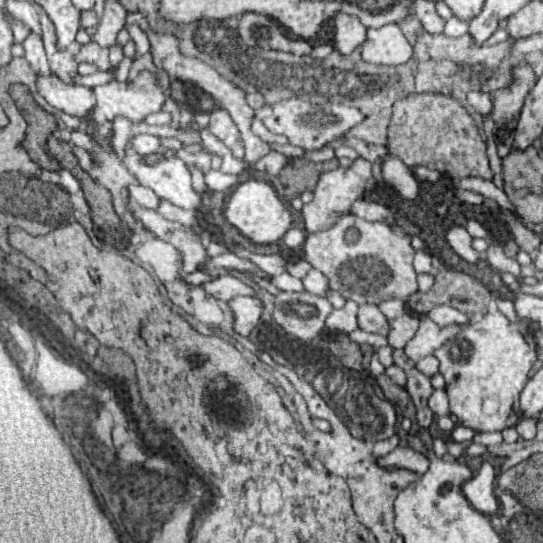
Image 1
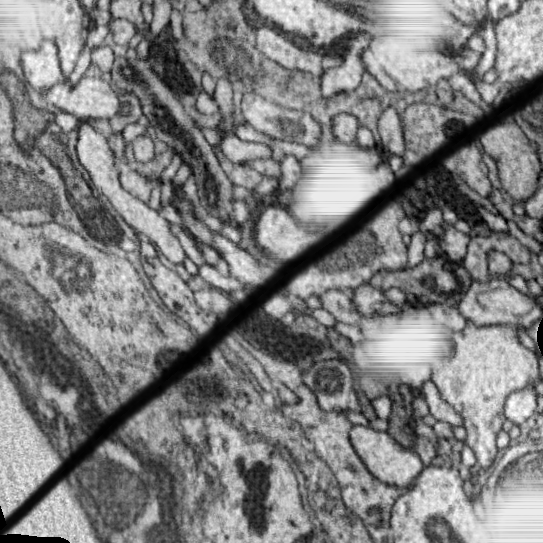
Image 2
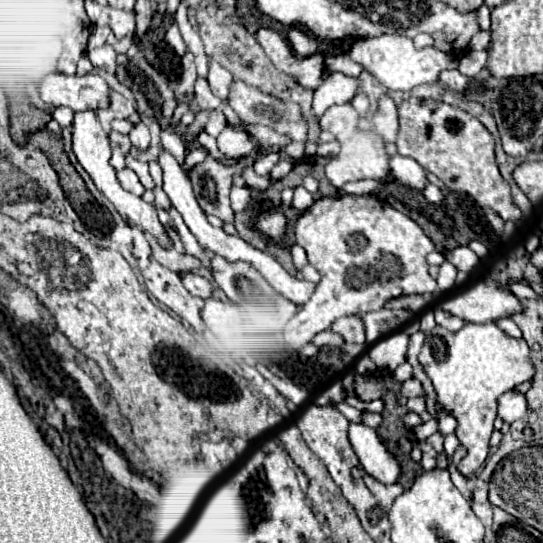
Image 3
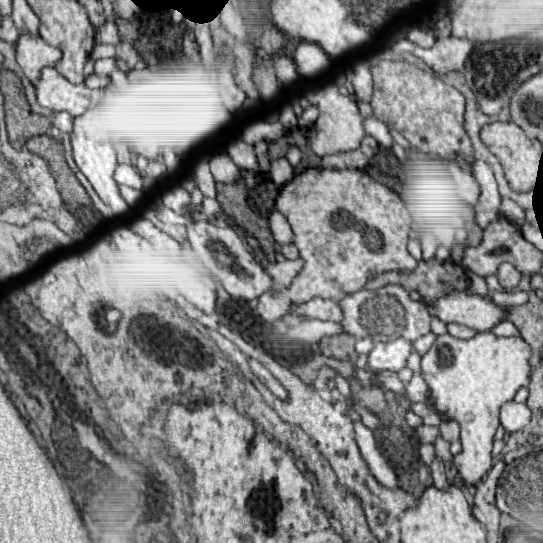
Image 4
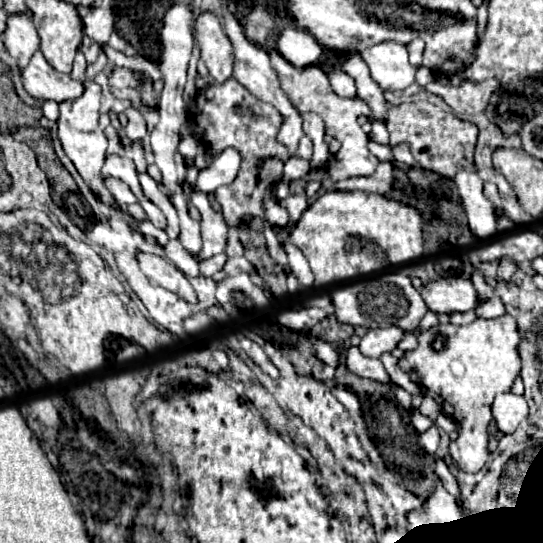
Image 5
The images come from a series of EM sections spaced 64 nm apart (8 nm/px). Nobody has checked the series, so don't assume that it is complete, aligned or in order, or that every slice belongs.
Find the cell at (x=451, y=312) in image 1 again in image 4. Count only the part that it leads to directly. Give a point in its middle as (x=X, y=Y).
(x=458, y=330)

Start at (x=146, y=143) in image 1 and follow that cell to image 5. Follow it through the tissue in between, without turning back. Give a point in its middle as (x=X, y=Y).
(x=137, y=128)

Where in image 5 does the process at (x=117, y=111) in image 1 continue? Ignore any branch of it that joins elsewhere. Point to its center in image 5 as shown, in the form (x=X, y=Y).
(x=42, y=83)

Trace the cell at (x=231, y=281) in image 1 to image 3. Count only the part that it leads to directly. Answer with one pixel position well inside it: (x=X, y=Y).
(x=196, y=285)

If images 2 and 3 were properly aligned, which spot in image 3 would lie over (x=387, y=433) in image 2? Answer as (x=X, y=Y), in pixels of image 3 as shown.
(x=384, y=431)

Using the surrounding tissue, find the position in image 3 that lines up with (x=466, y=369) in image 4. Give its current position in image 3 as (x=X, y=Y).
(x=459, y=364)

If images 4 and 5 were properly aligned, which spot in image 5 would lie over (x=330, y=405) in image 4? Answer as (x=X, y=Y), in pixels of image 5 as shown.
(x=328, y=391)

